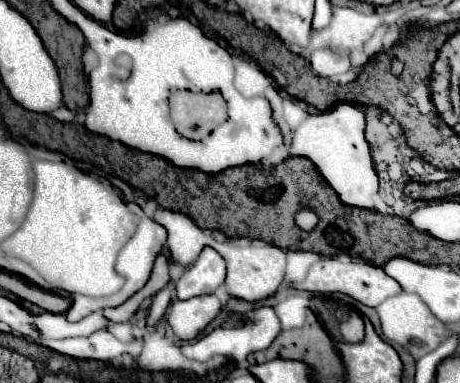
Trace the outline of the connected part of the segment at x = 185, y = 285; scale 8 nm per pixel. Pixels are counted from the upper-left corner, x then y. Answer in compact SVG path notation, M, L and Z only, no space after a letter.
M204 248L192 266L184 270L176 282L176 296L188 300L200 294L214 294L214 290L226 280L226 262L214 248Z

